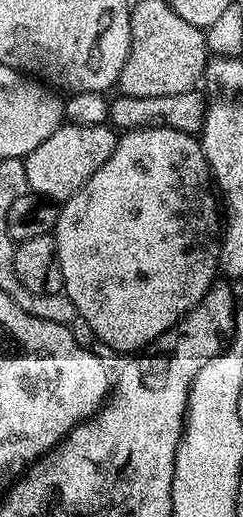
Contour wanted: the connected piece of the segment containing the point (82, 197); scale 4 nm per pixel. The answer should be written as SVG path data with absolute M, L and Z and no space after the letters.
M130 128L122 131L117 138L115 154L91 174L91 178L75 195L69 197L60 205L57 213L57 226L55 229L55 239L57 241L57 257L59 266L63 274L64 295L69 301L87 318L87 326L91 326L94 337L100 343L111 346L114 353L136 354L155 343L163 333L169 328L174 328L184 316L207 294L207 290L212 288L215 277L218 275L221 240L219 233L223 224L219 219L219 200L215 195L214 185L211 183L211 173L209 163L201 149L201 142L197 136L189 136L179 130L170 128Z

